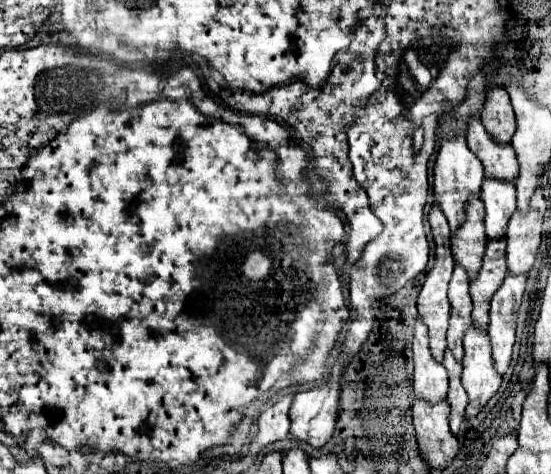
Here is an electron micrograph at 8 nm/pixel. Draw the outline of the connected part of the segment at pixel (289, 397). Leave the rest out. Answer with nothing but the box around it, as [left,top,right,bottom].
[251,394,293,454]

